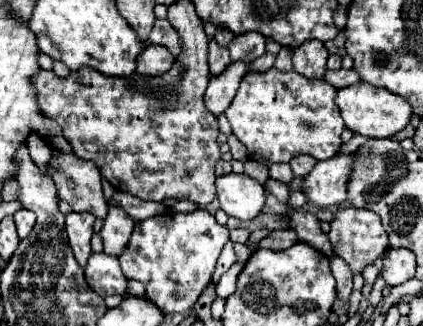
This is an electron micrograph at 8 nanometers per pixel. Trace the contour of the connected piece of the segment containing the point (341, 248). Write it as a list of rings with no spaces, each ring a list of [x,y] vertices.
[[[358,208],[338,210],[330,226],[332,230],[328,232],[328,238],[334,248],[334,254],[342,258],[354,272],[362,272],[364,266],[372,264],[378,256],[382,256],[388,250],[388,234],[382,228],[380,216],[370,210],[358,210]]]

